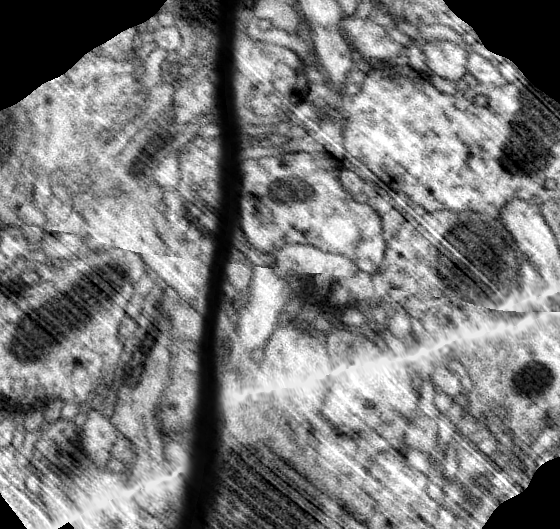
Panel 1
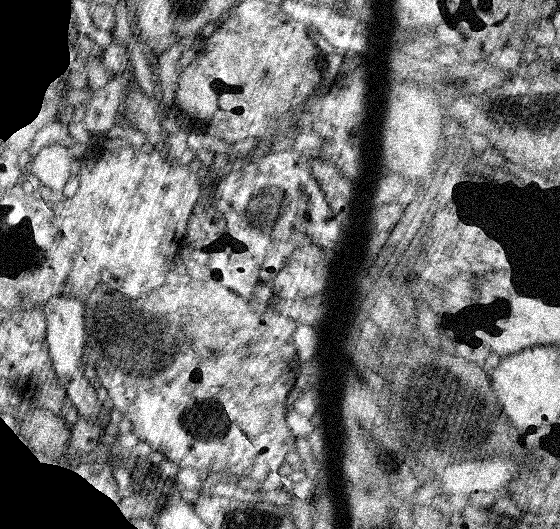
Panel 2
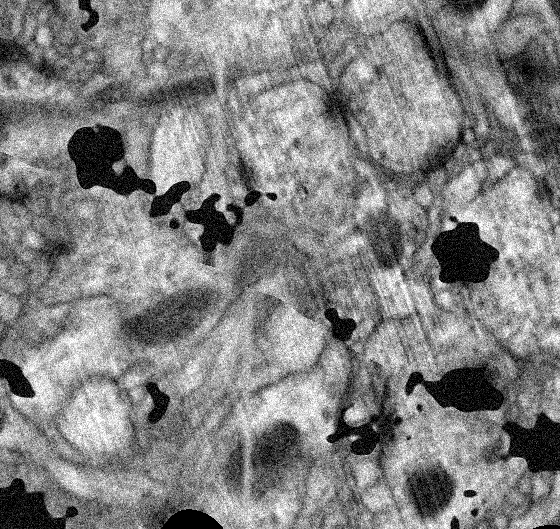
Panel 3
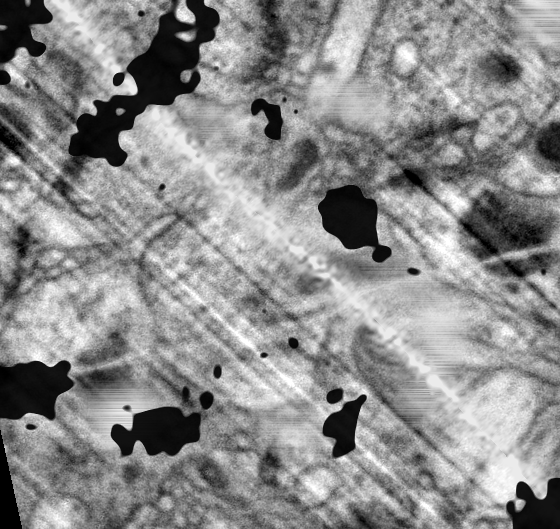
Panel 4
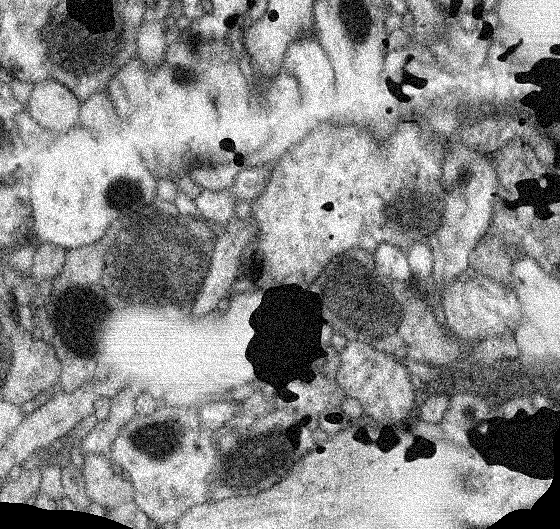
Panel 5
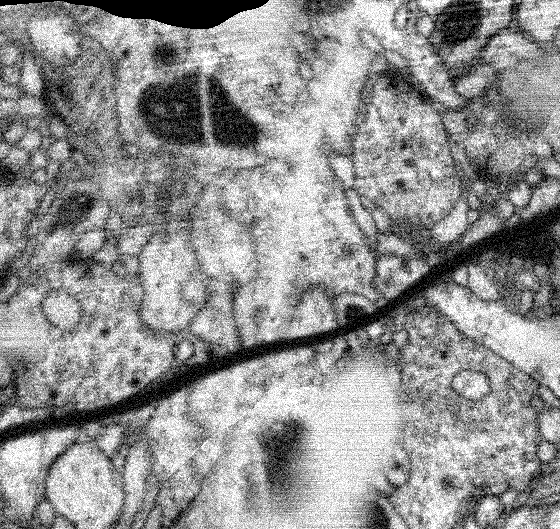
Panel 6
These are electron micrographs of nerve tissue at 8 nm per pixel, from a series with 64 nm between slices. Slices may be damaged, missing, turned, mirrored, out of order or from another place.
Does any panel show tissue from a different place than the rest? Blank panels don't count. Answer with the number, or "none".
5

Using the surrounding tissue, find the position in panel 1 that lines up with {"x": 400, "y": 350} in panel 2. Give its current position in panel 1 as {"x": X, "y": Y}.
{"x": 257, "y": 432}

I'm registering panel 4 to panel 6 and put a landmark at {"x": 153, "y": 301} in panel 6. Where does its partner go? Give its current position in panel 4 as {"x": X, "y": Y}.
{"x": 296, "y": 396}

